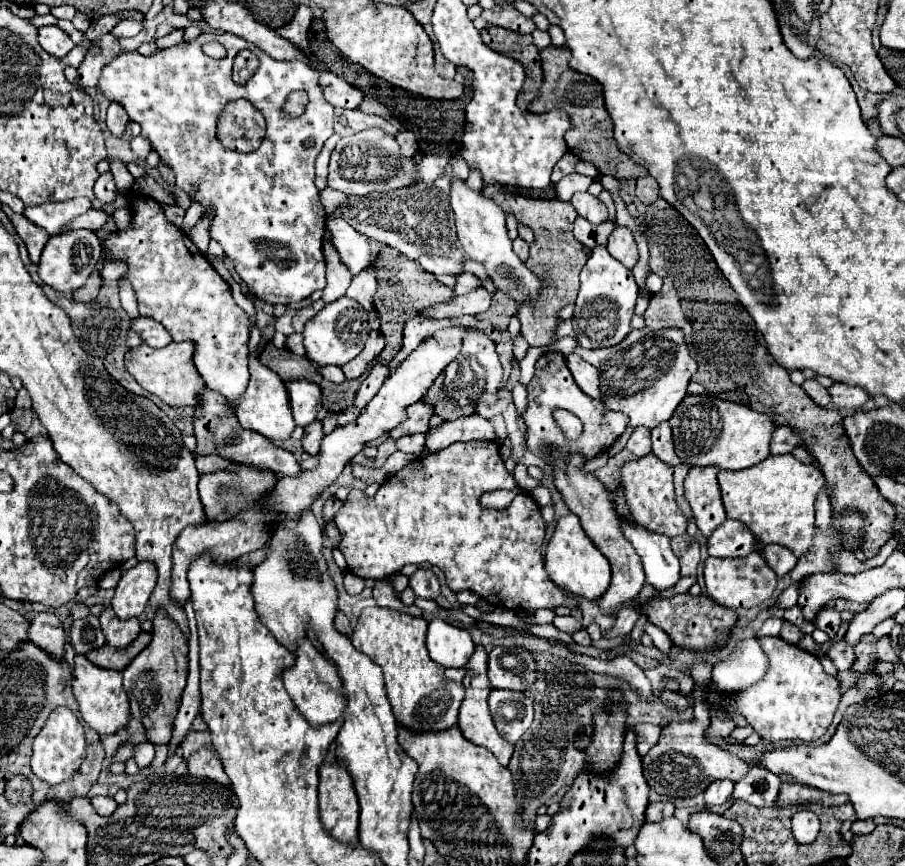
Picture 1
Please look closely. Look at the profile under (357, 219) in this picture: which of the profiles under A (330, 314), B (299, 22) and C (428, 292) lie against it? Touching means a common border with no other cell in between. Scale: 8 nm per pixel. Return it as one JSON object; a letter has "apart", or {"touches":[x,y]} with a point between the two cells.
{"A":"apart","B":"apart","C":{"touches":[411,259]}}

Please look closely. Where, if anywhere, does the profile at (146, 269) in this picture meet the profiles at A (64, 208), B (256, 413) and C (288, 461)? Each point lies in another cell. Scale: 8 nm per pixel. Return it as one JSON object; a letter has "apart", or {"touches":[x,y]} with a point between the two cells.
{"A":"apart","B":{"touches":[248,370]},"C":{"touches":[221,395]}}

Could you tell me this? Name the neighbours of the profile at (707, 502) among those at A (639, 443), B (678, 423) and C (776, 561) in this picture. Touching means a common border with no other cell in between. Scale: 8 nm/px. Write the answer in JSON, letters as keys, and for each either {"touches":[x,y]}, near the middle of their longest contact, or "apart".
{"A":"apart","B":{"touches":[705,466]},"C":"apart"}

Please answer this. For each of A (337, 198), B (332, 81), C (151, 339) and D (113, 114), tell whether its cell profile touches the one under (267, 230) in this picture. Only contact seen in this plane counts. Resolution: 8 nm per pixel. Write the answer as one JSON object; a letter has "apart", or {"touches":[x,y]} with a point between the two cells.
{"A":{"touches":[322,204]},"B":{"touches":[322,91]},"C":"apart","D":{"touches":[123,107]}}

